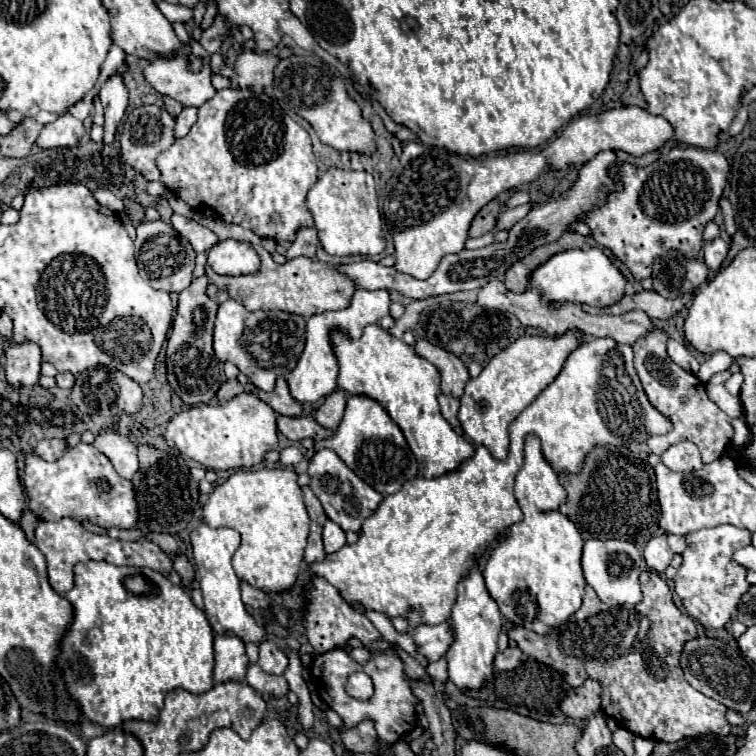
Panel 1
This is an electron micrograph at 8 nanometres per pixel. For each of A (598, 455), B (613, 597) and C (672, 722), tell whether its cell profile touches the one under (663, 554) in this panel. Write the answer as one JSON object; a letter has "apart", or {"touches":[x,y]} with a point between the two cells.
{"A":{"touches":[649,539]},"B":{"touches":[642,556]},"C":{"touches":[653,570]}}

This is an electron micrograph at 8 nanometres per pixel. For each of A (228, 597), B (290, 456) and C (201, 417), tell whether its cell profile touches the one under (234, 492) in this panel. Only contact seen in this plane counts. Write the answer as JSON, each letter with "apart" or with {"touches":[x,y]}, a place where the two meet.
{"A":{"touches":[235,550]},"B":{"touches":[284,466]},"C":{"touches":[246,468]}}

